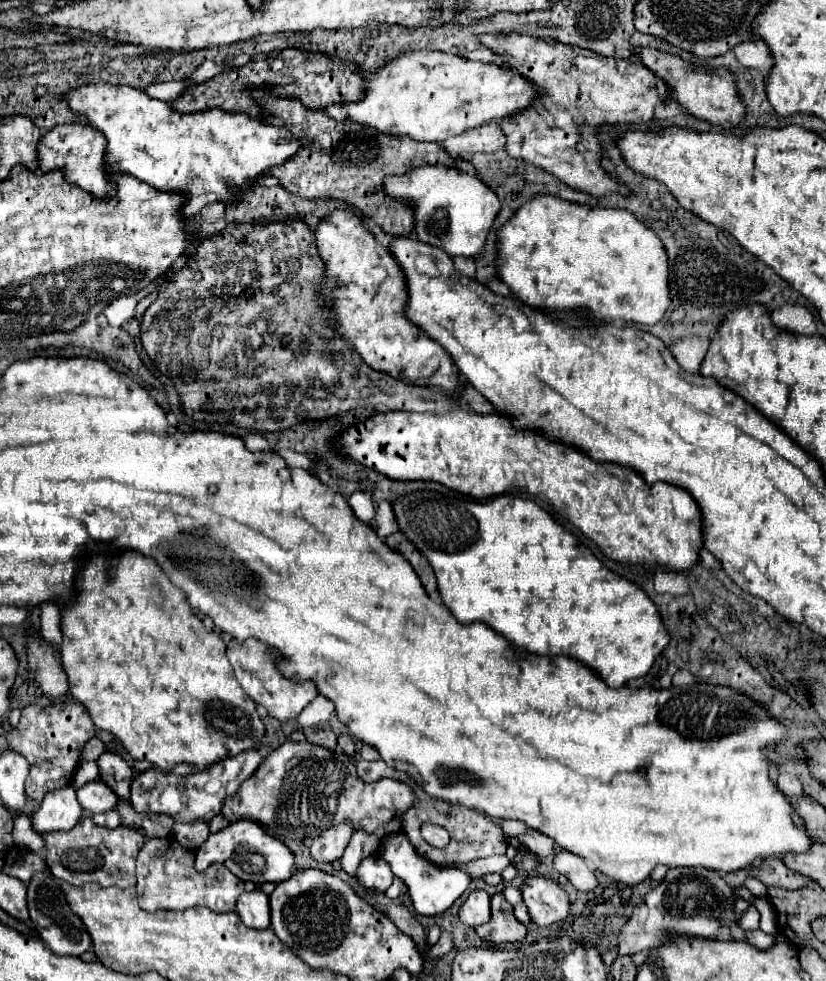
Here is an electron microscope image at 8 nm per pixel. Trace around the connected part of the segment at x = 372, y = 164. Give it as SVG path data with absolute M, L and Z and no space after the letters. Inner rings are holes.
M258 87L250 91L250 97L266 115L282 121L280 125L284 125L302 143L296 155L292 155L286 163L272 167L268 173L276 177L292 195L304 199L340 199L348 205L354 205L366 219L380 225L390 237L412 233L412 209L402 201L392 203L388 197L384 197L384 177L404 175L420 165L454 165L456 161L438 143L420 143L408 137L388 137L368 125L334 121L324 111L306 109L296 99L282 99Z

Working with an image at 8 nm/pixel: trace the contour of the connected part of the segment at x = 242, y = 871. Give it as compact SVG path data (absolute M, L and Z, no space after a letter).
M240 819L236 823L230 823L220 833L212 833L196 849L196 859L194 859L196 871L206 871L206 867L212 863L222 863L242 881L254 881L254 883L266 883L266 881L280 883L280 881L290 879L294 873L292 851L282 841L266 835L260 829L260 825L256 825L254 821L248 821L248 819Z

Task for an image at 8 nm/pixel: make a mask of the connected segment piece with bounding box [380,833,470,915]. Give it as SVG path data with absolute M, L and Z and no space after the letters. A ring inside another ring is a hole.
M392 833L392 837L384 837L380 843L380 855L384 857L384 861L388 861L392 873L398 879L402 879L404 885L408 887L412 907L418 915L440 915L440 913L444 913L448 907L452 907L452 903L470 885L470 877L464 871L452 869L452 867L436 867L434 863L424 861L422 857L416 857L416 851L412 849L412 845L408 845L404 833Z

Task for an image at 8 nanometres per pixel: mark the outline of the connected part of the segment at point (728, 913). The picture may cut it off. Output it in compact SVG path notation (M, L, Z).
M680 867L668 869L664 881L646 893L644 901L634 909L632 917L622 929L618 955L634 955L640 951L648 951L660 947L670 937L688 935L688 937L712 937L718 933L718 927L726 925L732 931L736 941L746 941L752 947L766 951L776 943L776 935L756 931L742 931L738 923L734 923L734 895L732 887L720 877L720 873L702 867Z

